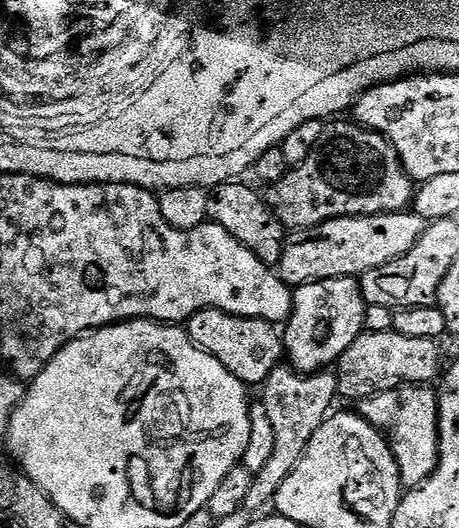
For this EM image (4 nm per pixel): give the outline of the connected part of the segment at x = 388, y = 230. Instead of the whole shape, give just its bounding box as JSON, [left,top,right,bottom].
[276,210,427,286]

